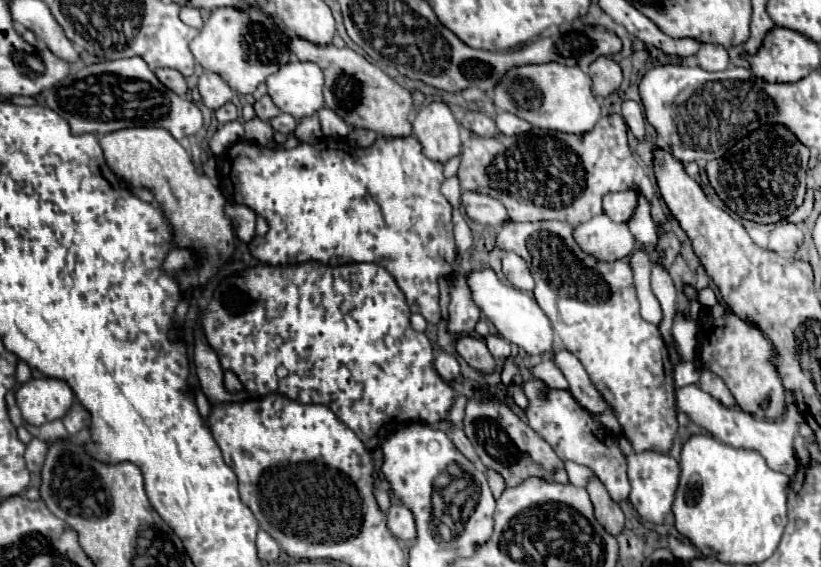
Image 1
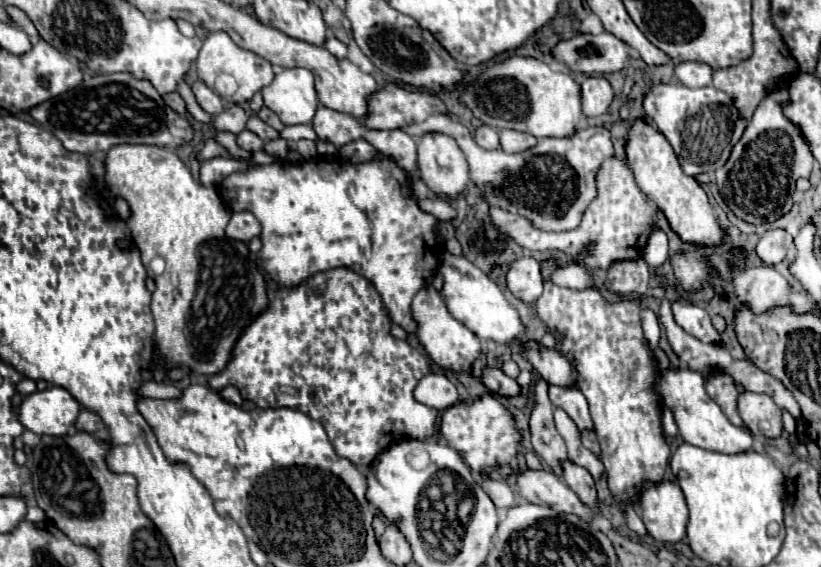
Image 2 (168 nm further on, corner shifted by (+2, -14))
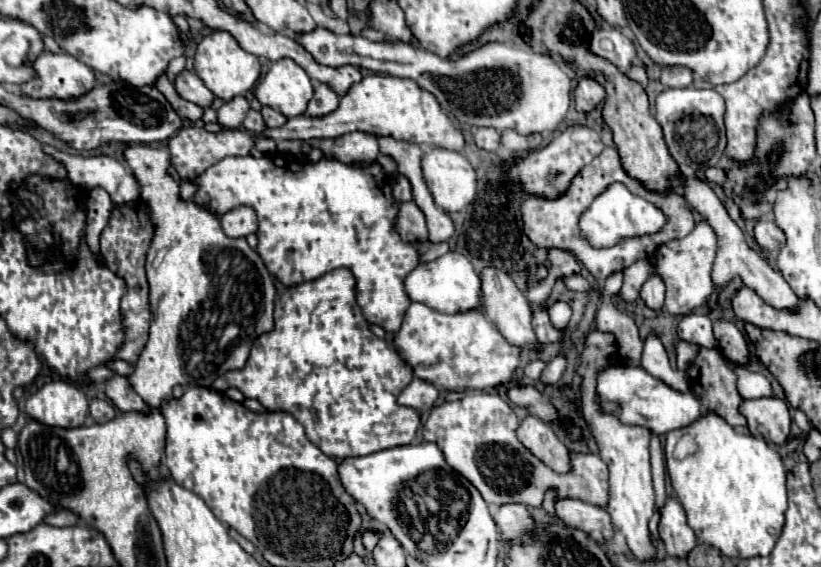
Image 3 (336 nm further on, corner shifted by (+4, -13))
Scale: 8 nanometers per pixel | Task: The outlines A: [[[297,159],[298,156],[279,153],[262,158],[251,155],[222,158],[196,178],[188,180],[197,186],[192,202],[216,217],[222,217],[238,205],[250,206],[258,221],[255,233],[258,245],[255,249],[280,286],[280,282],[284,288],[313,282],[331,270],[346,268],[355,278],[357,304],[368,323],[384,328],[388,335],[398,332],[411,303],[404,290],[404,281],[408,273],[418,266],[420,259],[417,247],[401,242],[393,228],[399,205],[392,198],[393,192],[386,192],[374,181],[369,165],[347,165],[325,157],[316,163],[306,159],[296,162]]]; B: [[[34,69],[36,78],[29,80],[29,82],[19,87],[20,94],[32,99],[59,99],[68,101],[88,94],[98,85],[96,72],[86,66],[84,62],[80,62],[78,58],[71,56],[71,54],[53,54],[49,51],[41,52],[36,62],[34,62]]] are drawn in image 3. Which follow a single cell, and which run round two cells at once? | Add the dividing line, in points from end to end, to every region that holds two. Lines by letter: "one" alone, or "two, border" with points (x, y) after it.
A: one
B: one

